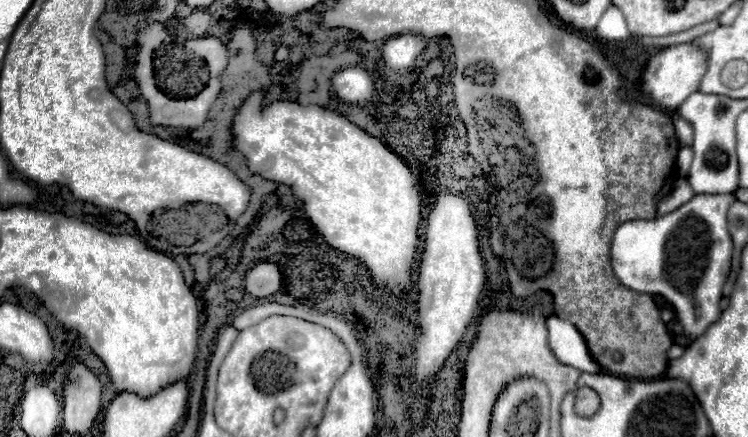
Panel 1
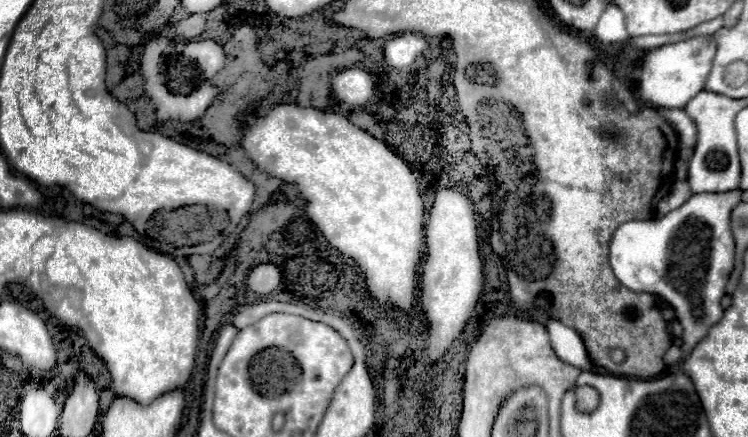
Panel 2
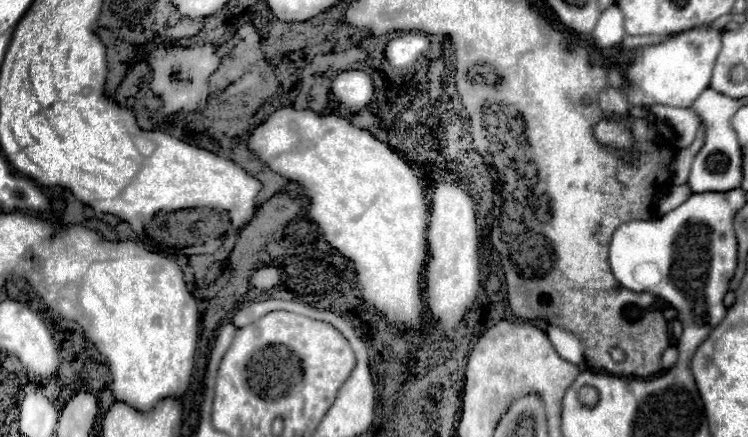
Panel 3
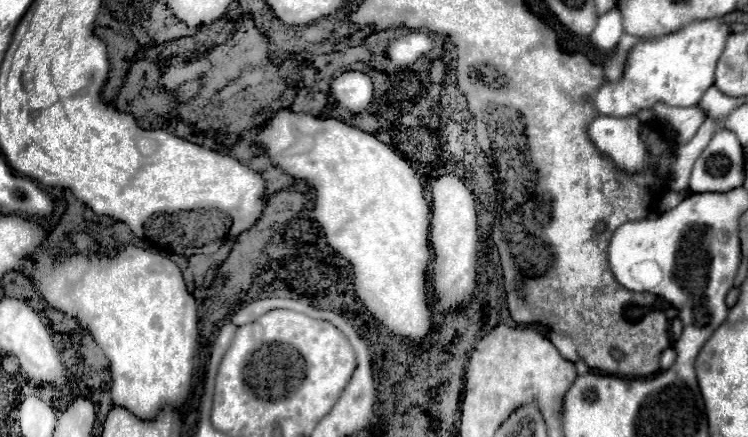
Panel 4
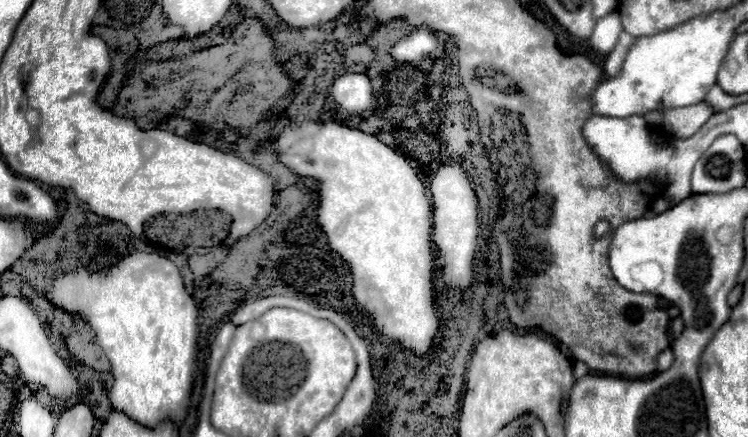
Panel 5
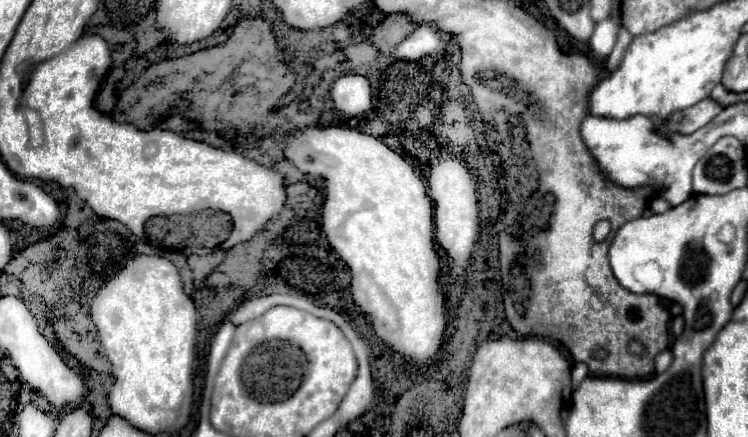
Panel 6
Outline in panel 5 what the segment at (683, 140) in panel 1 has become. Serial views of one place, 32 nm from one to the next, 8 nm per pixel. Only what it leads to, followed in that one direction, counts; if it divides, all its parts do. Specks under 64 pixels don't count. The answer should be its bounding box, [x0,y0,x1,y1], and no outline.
[662,102,712,138]

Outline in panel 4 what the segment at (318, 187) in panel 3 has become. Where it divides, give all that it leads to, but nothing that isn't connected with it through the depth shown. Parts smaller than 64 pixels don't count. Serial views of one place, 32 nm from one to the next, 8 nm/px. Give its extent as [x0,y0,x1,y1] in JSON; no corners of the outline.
[254,110,432,342]

